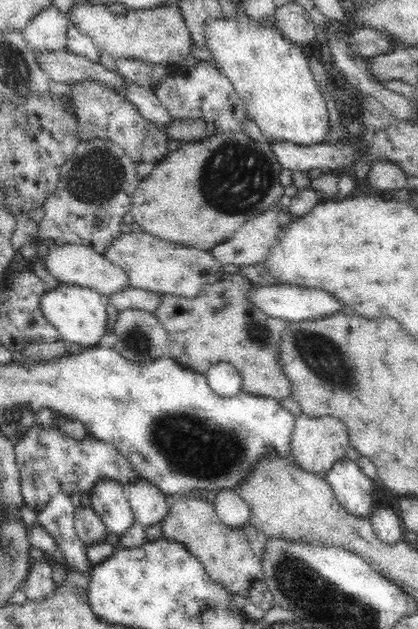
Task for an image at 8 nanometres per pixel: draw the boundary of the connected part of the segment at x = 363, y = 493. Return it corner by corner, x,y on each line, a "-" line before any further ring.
347,457
337,461
324,478
330,485
335,498
348,513
354,517
369,517
373,511
374,481
364,475
355,461

